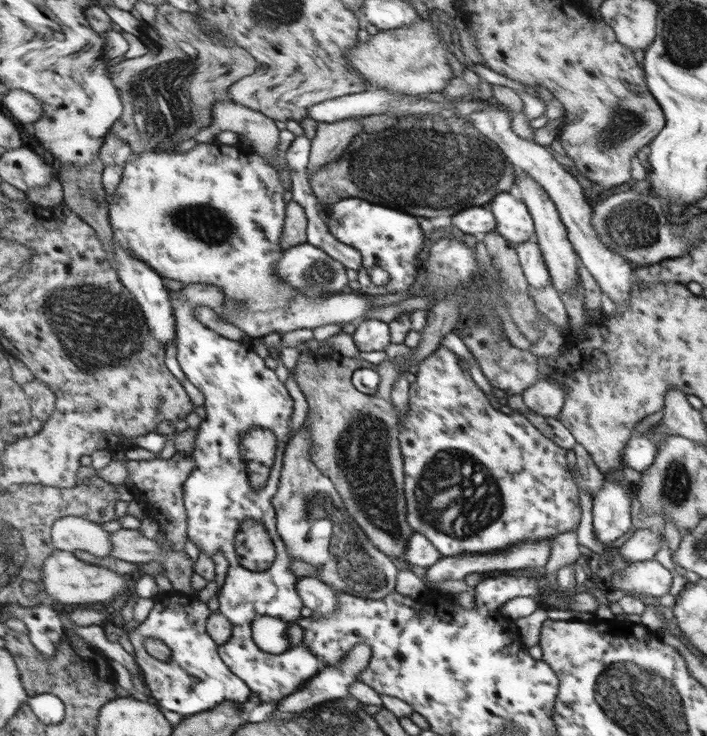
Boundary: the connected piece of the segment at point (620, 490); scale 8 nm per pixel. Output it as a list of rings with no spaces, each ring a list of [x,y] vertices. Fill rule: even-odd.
[[[606,478],[604,487],[593,496],[593,504],[594,533],[604,547],[633,528],[630,524],[630,488],[628,489],[624,483]]]

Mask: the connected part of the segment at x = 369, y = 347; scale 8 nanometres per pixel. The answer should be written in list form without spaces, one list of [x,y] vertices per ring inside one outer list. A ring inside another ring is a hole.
[[[366,319],[351,334],[356,348],[361,352],[387,350],[390,343],[388,323],[378,319]]]

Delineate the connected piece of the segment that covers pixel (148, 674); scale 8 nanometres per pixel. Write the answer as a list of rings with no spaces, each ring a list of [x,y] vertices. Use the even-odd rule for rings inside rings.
[[[173,592],[159,597],[148,620],[129,632],[144,682],[159,705],[175,718],[200,714],[226,702],[238,703],[242,708],[246,701],[248,704],[251,689],[219,656],[217,643],[207,632],[206,620],[209,618],[210,610],[206,603],[196,602],[190,594]],[[154,638],[162,640],[170,649],[170,660],[156,660],[148,652],[146,644]]]

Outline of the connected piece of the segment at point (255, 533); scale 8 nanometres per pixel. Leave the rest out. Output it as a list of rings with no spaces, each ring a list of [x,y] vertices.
[[[246,518],[240,524],[234,548],[237,561],[252,573],[263,573],[275,560],[275,547],[265,525],[256,519]]]

